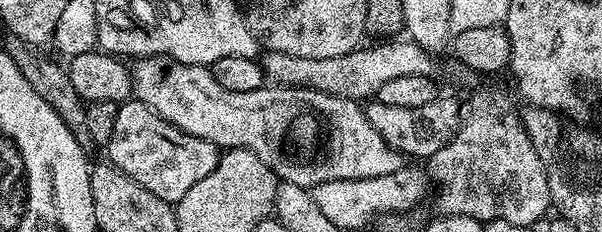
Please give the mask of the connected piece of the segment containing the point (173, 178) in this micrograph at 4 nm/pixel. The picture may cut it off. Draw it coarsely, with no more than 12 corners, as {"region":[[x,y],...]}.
{"region":[[138,99],[119,105],[110,164],[178,203],[218,145]]}

